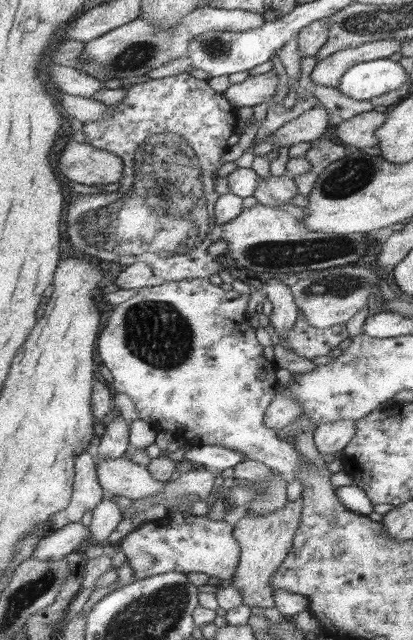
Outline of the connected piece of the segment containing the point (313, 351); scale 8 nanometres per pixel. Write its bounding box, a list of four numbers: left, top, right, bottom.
[280,313,349,361]

